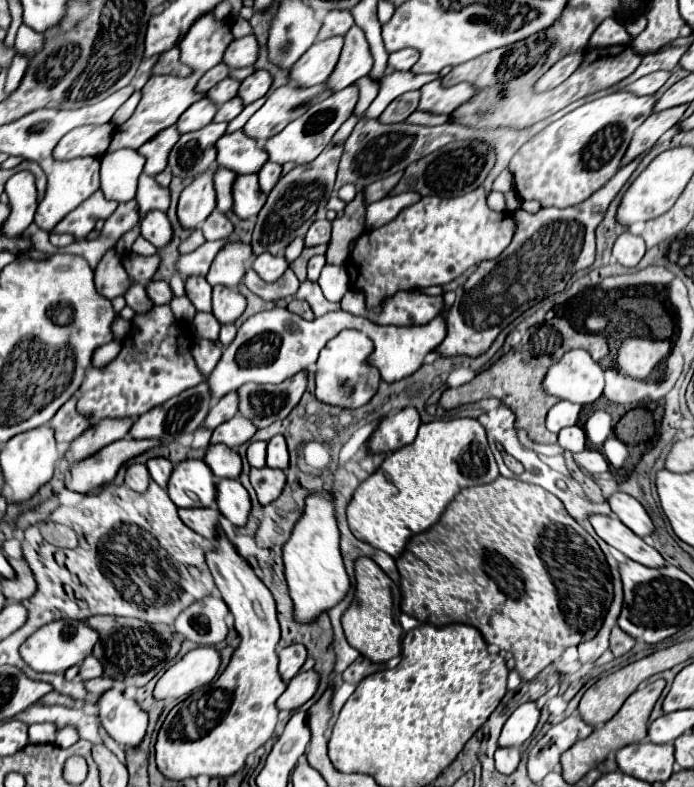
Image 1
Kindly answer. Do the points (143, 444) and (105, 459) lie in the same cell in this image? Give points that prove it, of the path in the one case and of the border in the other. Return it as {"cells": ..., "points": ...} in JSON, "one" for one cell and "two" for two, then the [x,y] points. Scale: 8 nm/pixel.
{"cells":"one","points":[[124,447]]}

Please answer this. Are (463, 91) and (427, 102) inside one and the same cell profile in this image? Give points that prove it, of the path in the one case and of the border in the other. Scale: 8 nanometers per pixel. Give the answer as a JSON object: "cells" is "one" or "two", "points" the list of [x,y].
{"cells":"one","points":[[436,97]]}

